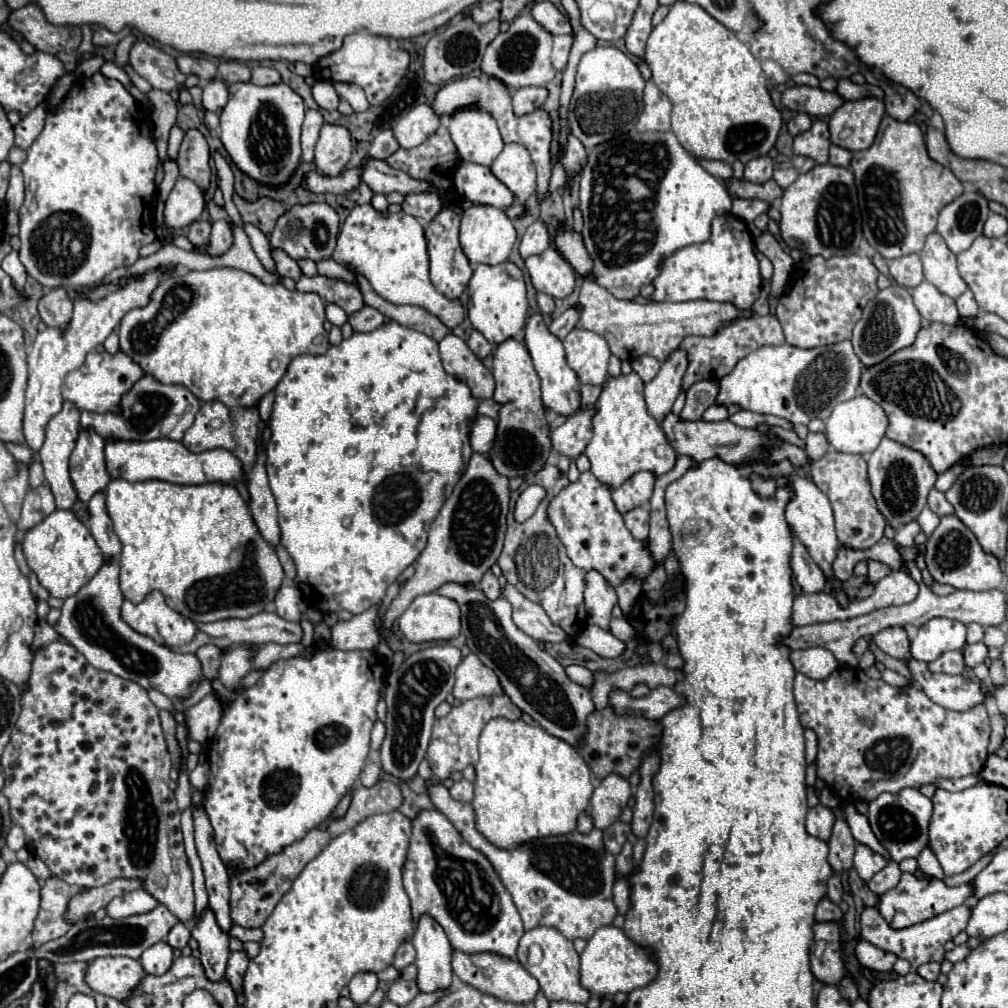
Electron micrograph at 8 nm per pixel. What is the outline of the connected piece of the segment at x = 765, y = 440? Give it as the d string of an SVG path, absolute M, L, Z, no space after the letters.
M669 413L663 421L661 421L663 431L669 437L669 443L673 445L673 449L679 455L689 455L693 457L697 463L711 459L713 455L721 455L721 459L729 459L729 463L741 463L747 461L771 461L776 463L783 459L793 459L793 465L801 467L807 463L807 455L803 449L795 447L788 442L784 442L781 446L776 446L771 437L764 436L755 429L743 429L733 425L731 421L719 421L719 423L707 423L707 421L679 421L677 415Z

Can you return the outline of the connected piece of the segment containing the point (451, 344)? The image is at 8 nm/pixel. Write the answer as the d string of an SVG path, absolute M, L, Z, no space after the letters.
M449 333L439 341L439 355L449 375L465 379L477 399L489 399L495 393L491 371L473 355L463 339Z

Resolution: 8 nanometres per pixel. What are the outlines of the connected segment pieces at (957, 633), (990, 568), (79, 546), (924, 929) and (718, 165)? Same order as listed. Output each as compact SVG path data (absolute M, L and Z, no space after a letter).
M945 617L931 619L917 629L915 639L911 641L911 655L917 661L931 663L949 649L961 649L965 645L965 633L967 627L963 623Z
M955 515L943 517L931 539L927 539L925 561L927 561L927 571L937 583L947 583L953 585L955 589L985 591L999 587L1003 581L1001 561L993 553L985 553L977 537Z
M57 509L51 515L47 515L41 523L31 527L25 533L25 539L21 543L23 555L27 559L27 565L37 575L39 583L59 599L73 597L85 583L91 581L91 577L101 569L105 563L105 557L89 533L87 525L79 521L73 511Z
M959 905L951 911L945 911L941 915L935 915L933 919L927 919L923 923L905 927L905 929L891 929L887 925L887 921L881 917L881 913L877 911L877 907L865 907L861 913L861 939L873 943L875 947L895 953L901 959L907 959L911 963L913 969L917 969L923 963L929 961L943 961L945 949L943 945L953 939L957 933L961 933L967 927L969 921L969 905Z
M697 159L697 163L707 171L707 173L711 173L713 177L717 177L717 179L729 179L731 175L733 175L733 171L731 171L731 165L727 165L727 163L723 163L723 161L711 161L711 159Z

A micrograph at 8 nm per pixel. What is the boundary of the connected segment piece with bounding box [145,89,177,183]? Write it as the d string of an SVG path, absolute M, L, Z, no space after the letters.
M151 89L147 95L149 103L153 105L153 122L152 136L155 137L155 145L159 151L159 169L157 169L157 183L163 179L163 163L167 157L167 139L169 139L169 129L175 125L177 119L177 103L173 97L165 91Z

